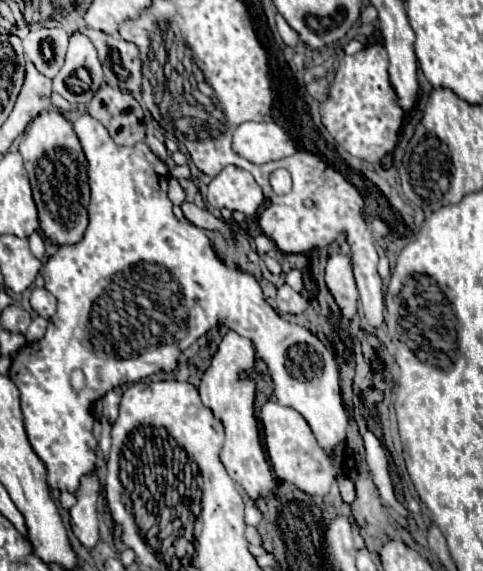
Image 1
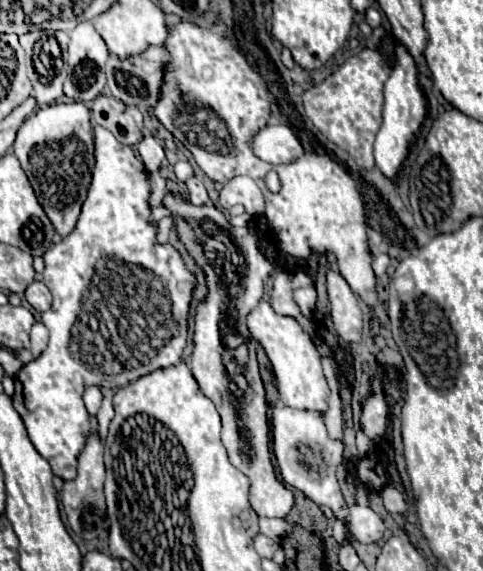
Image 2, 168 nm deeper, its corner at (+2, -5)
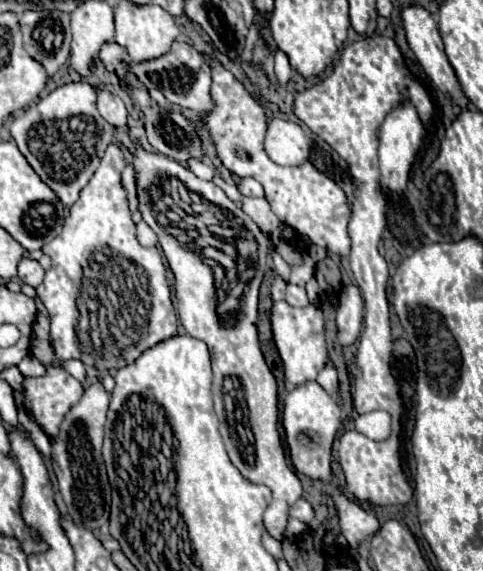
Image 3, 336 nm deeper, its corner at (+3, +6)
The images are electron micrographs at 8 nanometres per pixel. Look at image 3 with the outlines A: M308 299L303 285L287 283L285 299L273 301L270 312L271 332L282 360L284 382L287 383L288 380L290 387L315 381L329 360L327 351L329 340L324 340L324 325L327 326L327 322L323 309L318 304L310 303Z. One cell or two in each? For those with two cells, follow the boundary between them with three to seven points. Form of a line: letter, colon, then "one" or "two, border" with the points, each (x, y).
A: two, border (285, 298), (294, 306), (305, 306), (311, 303)

